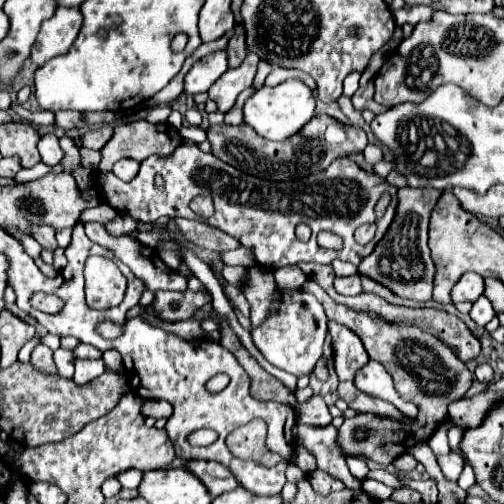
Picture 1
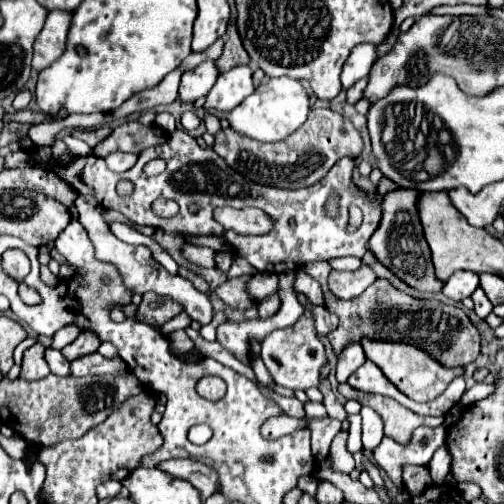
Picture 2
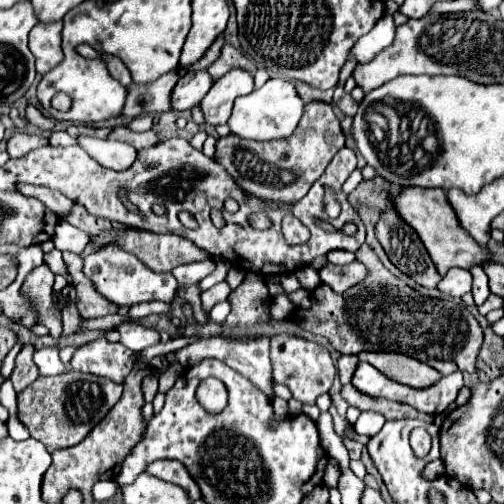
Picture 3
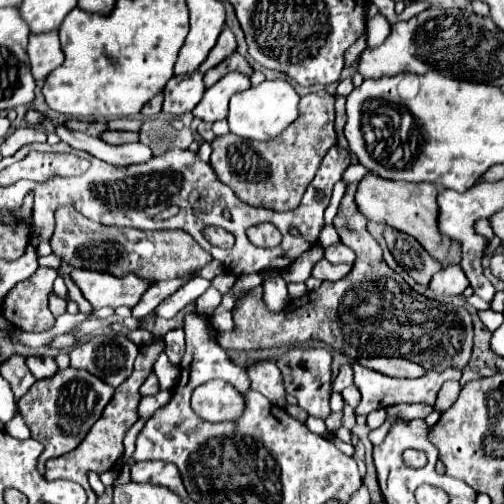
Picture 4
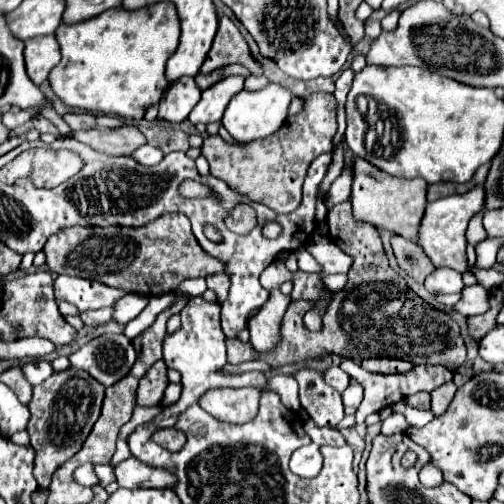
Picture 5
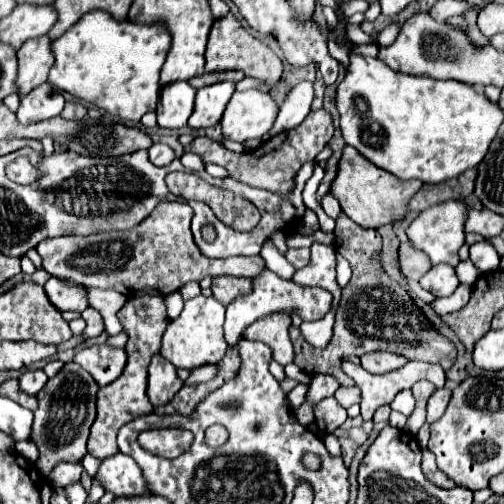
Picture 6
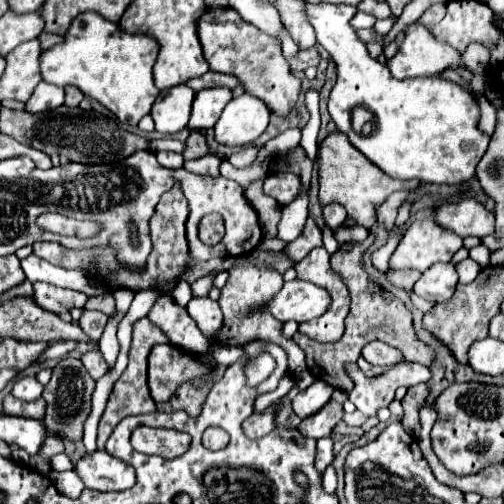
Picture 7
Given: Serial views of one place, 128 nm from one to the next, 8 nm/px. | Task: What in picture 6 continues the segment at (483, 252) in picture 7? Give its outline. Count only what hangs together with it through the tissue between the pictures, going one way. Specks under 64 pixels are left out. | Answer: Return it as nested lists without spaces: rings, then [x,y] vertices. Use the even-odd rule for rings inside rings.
[[[486,240],[470,246],[470,260],[474,262],[474,266],[480,272],[490,272],[496,270],[500,264],[500,256],[498,252],[492,248],[492,244],[488,244]]]

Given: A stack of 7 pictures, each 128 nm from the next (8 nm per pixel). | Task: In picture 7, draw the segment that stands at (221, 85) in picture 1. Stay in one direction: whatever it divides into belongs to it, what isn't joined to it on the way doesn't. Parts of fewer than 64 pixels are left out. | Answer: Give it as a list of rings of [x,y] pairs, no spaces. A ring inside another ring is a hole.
[[[214,88],[214,90],[200,90],[192,104],[192,116],[190,116],[190,130],[208,130],[212,128],[224,106],[232,100],[232,92],[228,88]]]

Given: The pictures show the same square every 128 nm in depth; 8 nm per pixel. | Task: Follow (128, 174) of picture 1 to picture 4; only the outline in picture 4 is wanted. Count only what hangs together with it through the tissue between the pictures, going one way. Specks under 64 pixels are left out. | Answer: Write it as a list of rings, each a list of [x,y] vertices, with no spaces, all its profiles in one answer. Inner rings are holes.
[[[58,122],[56,124],[56,134],[62,142],[70,144],[76,150],[84,150],[108,164],[118,164],[118,166],[130,166],[130,164],[140,164],[140,162],[148,162],[152,158],[152,152],[146,144],[142,142],[132,142],[132,144],[124,144],[124,146],[110,146],[104,144],[100,138],[92,138],[84,132],[76,132],[70,130],[66,124]]]

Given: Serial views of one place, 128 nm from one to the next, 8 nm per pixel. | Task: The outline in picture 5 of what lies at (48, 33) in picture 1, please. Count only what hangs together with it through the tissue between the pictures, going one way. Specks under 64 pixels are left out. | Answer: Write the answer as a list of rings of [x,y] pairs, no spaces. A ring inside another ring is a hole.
[[[38,36],[26,42],[24,48],[24,60],[26,60],[26,72],[30,80],[40,86],[50,70],[60,62],[60,48],[54,36]]]

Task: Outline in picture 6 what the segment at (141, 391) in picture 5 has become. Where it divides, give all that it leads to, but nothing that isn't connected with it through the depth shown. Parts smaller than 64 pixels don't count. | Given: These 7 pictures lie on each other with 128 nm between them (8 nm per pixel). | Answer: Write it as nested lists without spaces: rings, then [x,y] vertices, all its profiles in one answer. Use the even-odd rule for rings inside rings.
[[[154,354],[148,368],[148,398],[158,408],[168,404],[174,394],[182,388],[182,380],[178,378],[176,366],[162,358],[162,354]]]

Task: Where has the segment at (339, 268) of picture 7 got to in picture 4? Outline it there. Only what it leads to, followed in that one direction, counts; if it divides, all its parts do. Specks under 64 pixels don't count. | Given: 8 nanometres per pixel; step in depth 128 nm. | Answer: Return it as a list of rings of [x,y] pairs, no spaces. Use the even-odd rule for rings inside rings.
[[[348,184],[346,194],[340,202],[338,216],[334,218],[334,226],[338,234],[342,236],[342,242],[356,252],[356,262],[354,268],[338,282],[322,282],[318,290],[308,292],[308,296],[302,296],[298,300],[290,300],[288,308],[284,312],[272,314],[262,302],[262,286],[254,288],[252,296],[242,298],[236,302],[232,316],[236,322],[234,332],[218,334],[218,342],[224,350],[264,350],[264,348],[282,348],[282,346],[292,346],[294,342],[310,342],[310,340],[320,340],[332,346],[334,350],[342,352],[350,360],[362,360],[362,358],[374,358],[374,356],[398,356],[412,360],[420,364],[426,370],[436,370],[442,372],[446,368],[464,368],[470,360],[472,352],[472,320],[466,308],[456,306],[456,304],[442,304],[436,300],[430,300],[418,292],[414,292],[406,280],[396,274],[382,258],[382,248],[374,240],[374,236],[366,230],[366,218],[358,212],[354,204],[354,192],[356,184]]]

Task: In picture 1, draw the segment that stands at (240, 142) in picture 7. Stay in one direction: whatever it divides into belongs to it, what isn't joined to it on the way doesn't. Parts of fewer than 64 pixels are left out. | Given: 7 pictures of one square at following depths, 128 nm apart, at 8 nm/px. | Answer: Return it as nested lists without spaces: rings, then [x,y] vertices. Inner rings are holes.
[[[286,80],[278,86],[262,86],[256,90],[244,104],[244,122],[252,126],[266,140],[286,140],[296,134],[312,116],[314,116],[316,100],[312,90],[300,80]]]

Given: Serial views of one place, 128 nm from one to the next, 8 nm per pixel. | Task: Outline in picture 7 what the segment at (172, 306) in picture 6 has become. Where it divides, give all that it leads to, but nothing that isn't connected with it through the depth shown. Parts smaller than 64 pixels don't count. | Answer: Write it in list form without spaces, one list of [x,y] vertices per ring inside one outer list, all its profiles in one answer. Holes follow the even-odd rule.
[[[180,282],[178,288],[176,288],[176,292],[172,292],[172,296],[174,296],[174,300],[178,304],[184,304],[186,306],[186,302],[192,298],[192,286],[188,282]]]

